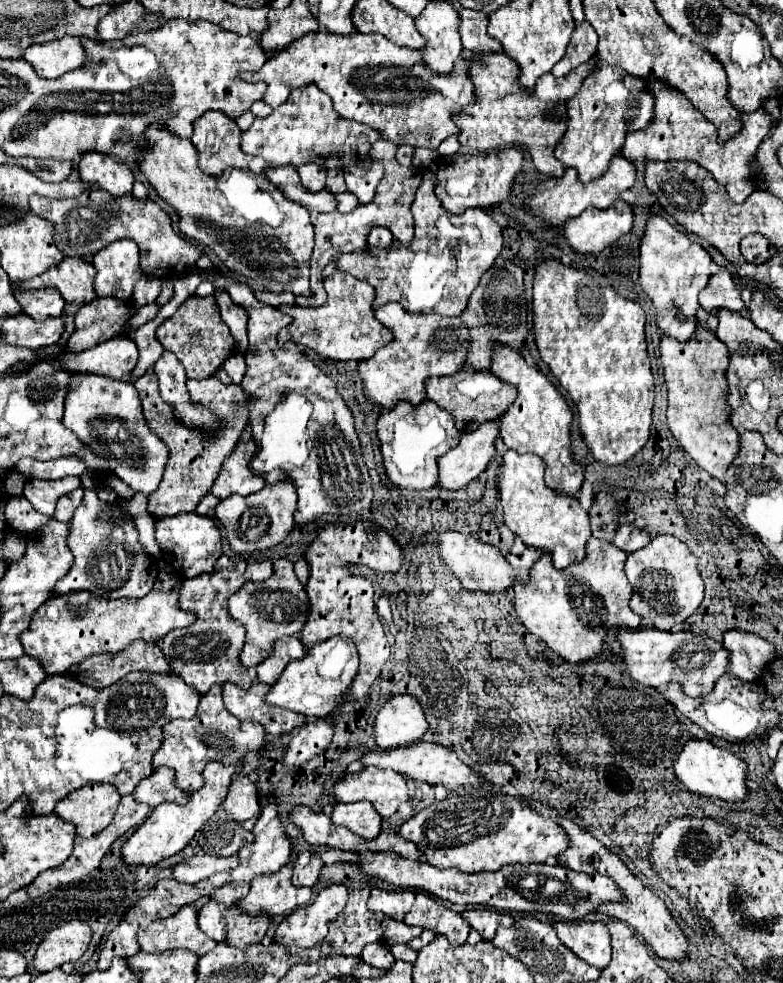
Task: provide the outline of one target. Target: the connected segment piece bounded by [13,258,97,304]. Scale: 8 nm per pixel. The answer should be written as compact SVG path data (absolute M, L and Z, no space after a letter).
M65 258L61 266L53 266L45 274L39 274L29 282L15 282L13 290L17 292L29 288L55 288L61 292L65 302L89 304L97 298L93 280L95 280L95 268L91 262L83 258Z

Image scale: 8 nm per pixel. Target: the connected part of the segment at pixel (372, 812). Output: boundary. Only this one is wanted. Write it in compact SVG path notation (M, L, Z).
M353 802L353 804L335 804L331 820L337 826L347 826L353 834L373 840L381 832L381 816L369 802Z

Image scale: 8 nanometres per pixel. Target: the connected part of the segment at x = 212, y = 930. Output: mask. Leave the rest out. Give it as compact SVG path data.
M207 902L201 910L199 910L199 928L213 938L215 942L223 942L225 940L225 920L223 920L223 904L219 902Z

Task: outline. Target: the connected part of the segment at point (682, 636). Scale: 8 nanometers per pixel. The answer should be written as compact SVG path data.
M637 628L637 630L619 630L617 640L625 650L625 666L635 682L641 682L651 688L665 688L669 682L679 682L689 696L709 694L729 668L731 652L713 642L707 636L697 636L693 632L663 632L657 628Z

